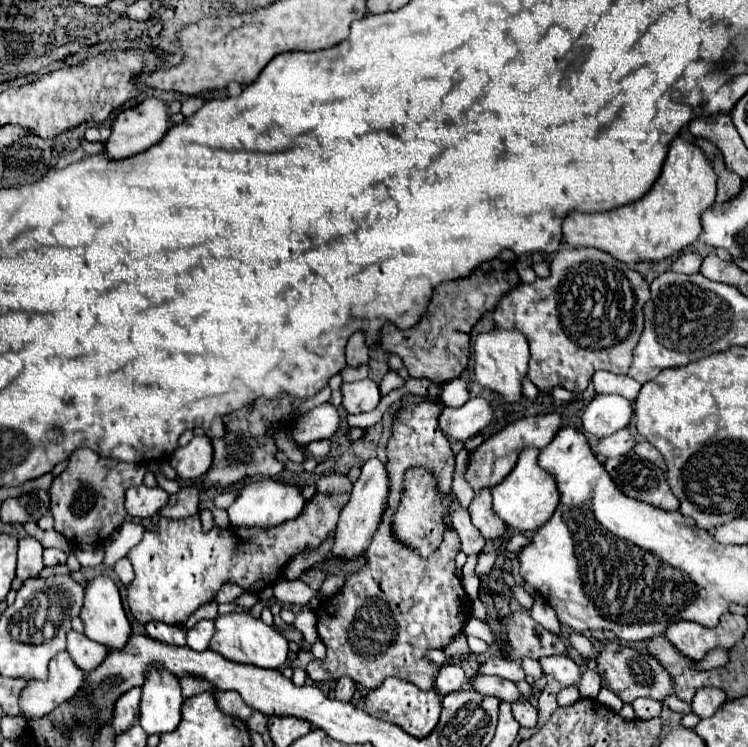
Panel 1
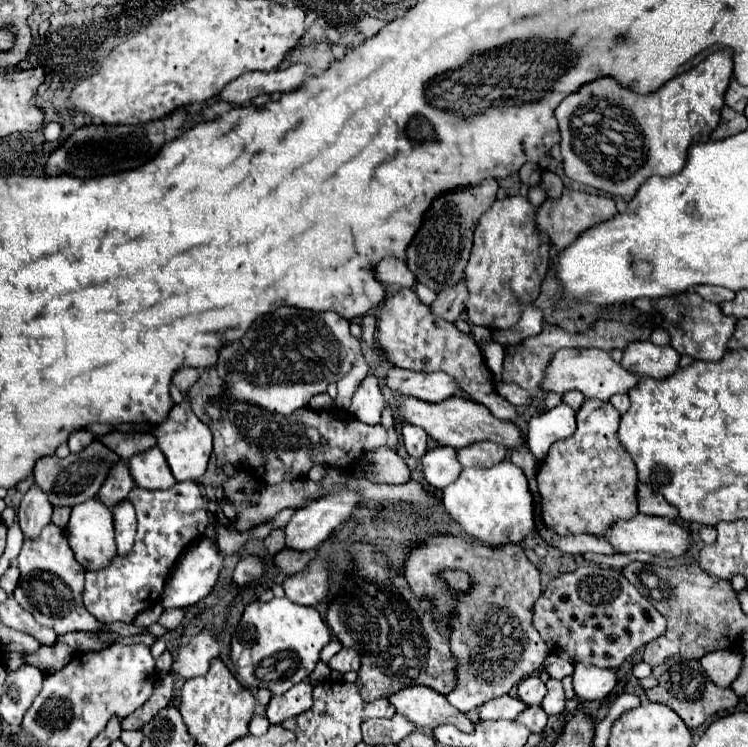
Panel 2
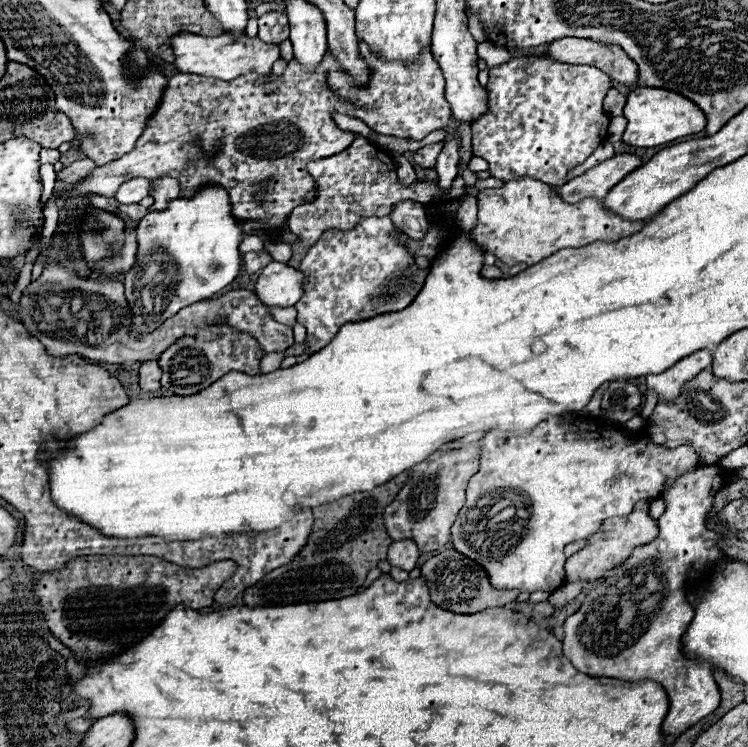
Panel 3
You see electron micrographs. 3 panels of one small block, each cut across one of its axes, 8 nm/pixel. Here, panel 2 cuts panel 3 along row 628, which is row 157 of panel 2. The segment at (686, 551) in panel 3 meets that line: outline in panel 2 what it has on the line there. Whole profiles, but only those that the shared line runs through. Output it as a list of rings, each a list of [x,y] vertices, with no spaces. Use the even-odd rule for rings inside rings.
[[[720,50],[702,60],[696,68],[672,78],[654,94],[636,94],[622,88],[612,78],[600,78],[584,84],[578,92],[566,96],[556,108],[560,124],[560,148],[564,156],[564,172],[574,182],[604,190],[614,196],[634,196],[650,176],[678,174],[686,162],[686,152],[692,144],[706,142],[718,126],[724,106],[724,92],[732,78],[732,52]]]

